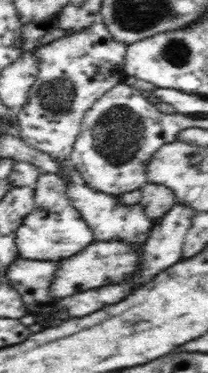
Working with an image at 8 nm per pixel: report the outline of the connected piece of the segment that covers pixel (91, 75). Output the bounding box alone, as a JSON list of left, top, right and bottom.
[17,22,126,161]

